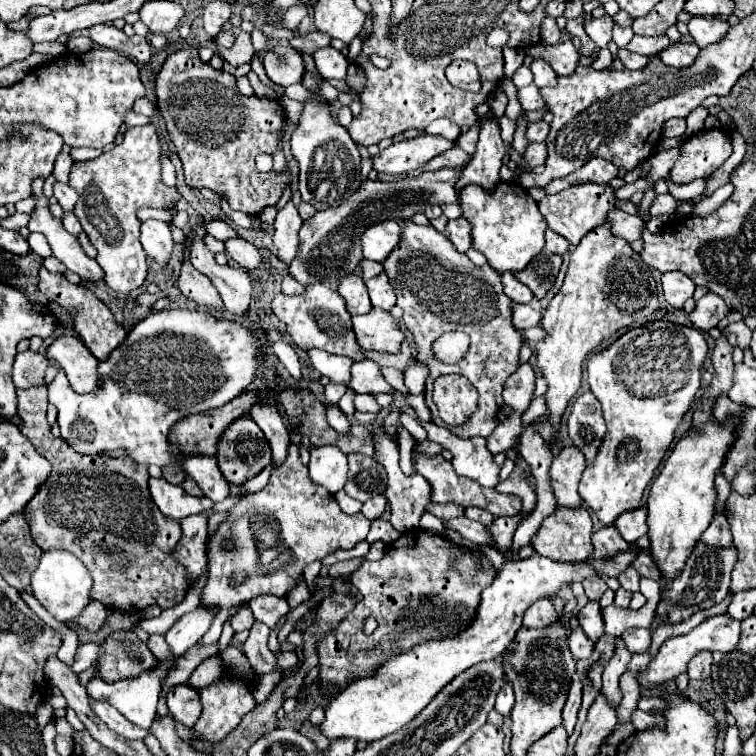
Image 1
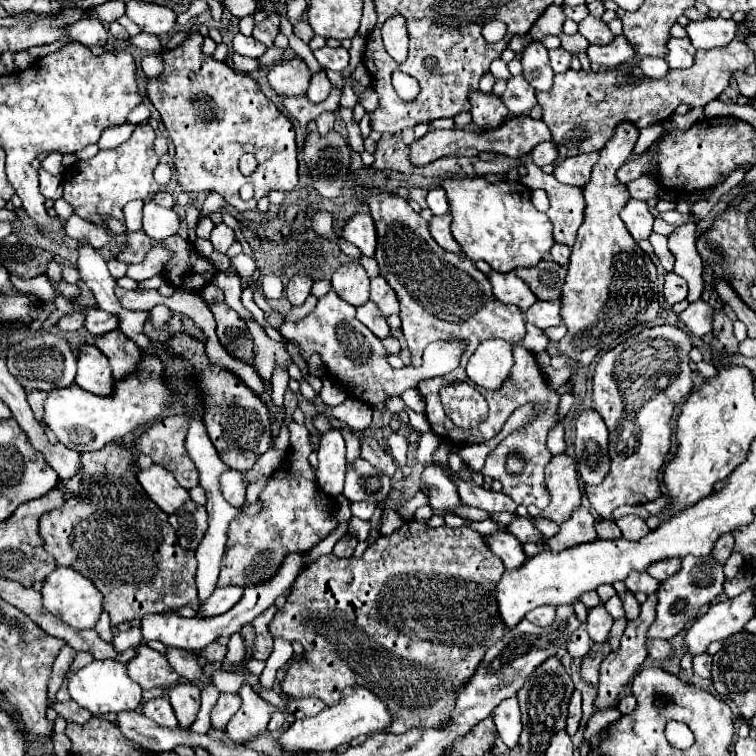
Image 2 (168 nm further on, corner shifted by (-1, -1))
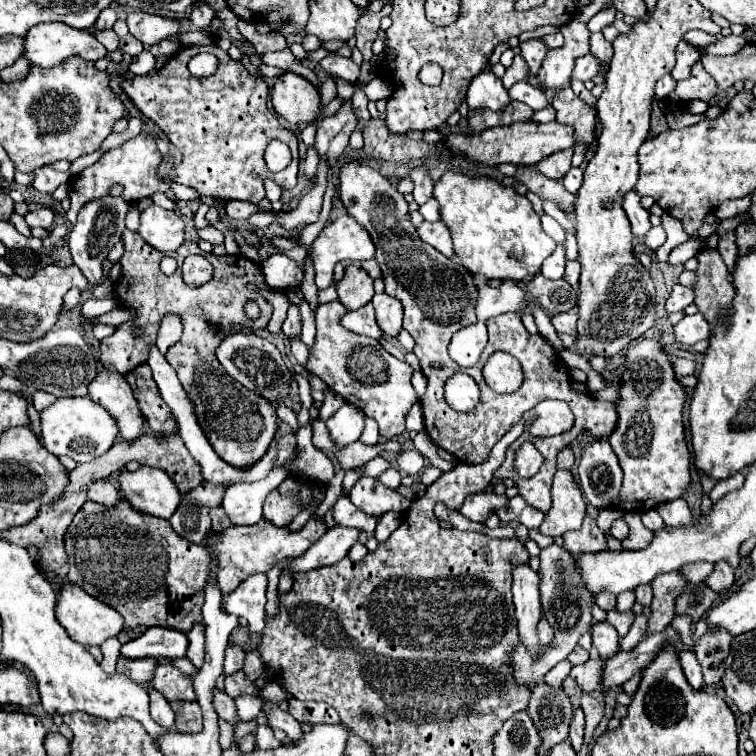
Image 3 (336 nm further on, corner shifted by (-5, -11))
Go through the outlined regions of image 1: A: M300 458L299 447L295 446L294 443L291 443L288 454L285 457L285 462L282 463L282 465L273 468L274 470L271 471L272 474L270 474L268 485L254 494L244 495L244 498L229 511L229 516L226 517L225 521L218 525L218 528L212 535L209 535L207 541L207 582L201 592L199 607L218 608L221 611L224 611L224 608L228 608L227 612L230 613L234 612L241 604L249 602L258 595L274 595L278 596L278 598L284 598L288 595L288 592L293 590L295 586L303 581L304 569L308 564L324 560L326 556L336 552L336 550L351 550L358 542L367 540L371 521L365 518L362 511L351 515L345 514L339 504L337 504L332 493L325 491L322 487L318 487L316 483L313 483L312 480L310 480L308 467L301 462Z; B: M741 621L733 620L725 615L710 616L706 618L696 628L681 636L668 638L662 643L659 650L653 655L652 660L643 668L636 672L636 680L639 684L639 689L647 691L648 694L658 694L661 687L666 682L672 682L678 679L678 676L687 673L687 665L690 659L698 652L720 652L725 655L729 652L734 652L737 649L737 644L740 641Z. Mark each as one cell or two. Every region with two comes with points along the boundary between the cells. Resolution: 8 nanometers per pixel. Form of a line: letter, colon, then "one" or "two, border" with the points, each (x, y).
A: one
B: one

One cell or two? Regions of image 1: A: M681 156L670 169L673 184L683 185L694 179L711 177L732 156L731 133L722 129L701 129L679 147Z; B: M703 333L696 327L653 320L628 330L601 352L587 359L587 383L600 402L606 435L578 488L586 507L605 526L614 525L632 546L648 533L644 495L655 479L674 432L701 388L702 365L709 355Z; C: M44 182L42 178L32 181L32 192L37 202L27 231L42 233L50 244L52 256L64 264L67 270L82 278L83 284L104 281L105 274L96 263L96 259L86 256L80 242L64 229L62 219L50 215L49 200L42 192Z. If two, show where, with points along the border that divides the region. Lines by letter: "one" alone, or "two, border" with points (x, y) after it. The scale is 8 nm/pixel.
A: one
B: two, border (643, 506), (624, 511), (613, 524)
C: one

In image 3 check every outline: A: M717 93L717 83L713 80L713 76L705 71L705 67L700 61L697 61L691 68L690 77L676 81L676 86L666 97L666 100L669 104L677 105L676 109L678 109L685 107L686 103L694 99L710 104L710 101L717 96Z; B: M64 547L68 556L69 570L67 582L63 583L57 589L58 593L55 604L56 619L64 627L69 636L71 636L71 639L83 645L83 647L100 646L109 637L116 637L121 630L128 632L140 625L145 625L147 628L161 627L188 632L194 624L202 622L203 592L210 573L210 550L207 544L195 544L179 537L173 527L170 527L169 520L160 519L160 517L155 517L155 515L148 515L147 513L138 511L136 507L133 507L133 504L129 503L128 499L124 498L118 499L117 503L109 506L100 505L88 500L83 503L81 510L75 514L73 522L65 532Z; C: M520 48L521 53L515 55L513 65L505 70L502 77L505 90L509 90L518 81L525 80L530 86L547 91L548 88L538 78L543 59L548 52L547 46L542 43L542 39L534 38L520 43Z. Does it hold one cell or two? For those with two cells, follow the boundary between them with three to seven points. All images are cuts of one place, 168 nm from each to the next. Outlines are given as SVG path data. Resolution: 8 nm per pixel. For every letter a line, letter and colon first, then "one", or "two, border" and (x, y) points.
A: one
B: two, border (67, 582), (77, 584), (97, 599), (112, 606), (121, 615), (123, 620), (122, 629)
C: two, border (521, 54), (527, 67), (525, 79)

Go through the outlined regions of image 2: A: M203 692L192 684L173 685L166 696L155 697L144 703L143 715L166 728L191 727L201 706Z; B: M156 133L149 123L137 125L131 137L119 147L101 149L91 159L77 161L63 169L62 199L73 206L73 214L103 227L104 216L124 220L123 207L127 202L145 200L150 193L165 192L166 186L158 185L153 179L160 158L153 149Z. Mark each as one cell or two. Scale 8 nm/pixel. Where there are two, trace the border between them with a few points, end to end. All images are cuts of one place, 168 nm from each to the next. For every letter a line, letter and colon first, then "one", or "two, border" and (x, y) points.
A: two, border (167, 695), (172, 710), (178, 725)
B: one

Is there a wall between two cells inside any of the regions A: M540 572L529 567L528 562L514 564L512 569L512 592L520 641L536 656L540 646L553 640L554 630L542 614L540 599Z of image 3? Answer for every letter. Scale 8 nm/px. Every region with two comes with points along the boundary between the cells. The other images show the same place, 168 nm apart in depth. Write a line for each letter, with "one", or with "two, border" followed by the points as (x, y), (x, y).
A: two, border (542, 614), (535, 625), (540, 645)

